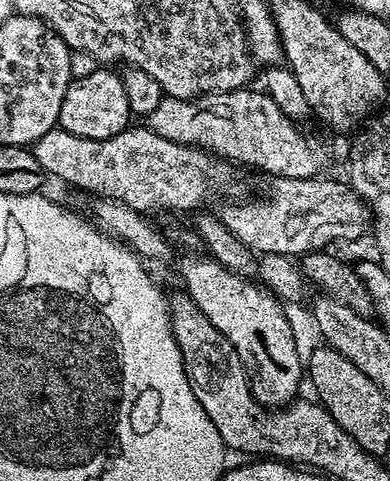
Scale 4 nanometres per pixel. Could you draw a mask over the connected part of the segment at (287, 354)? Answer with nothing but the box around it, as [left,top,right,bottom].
[181,257,302,408]

